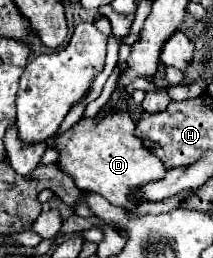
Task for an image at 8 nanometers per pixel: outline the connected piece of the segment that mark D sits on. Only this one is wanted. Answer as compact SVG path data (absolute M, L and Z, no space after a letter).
M111 109L105 117L87 117L75 123L61 135L53 137L53 149L59 151L57 165L63 173L71 175L75 185L85 193L103 195L113 205L135 209L137 203L129 203L125 195L141 183L157 181L165 175L163 163L145 151L141 139L135 137L135 123L125 109Z

